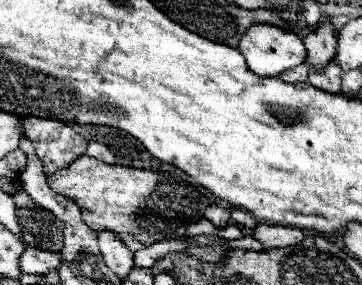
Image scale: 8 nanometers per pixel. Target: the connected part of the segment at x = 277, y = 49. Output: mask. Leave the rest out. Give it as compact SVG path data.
M269 24L251 26L239 42L239 52L257 76L279 76L307 58L307 50L297 34Z

